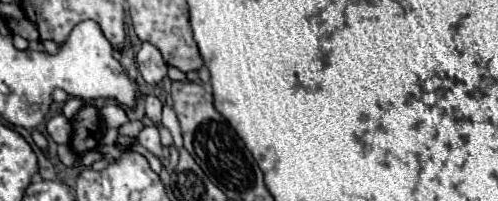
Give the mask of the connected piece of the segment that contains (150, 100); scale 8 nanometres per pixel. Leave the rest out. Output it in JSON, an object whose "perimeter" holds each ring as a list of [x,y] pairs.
{"perimeter":[[[149,95],[149,97],[145,97],[145,109],[147,109],[147,117],[149,117],[153,123],[161,125],[161,109],[163,109],[163,103],[161,103],[157,97]]]}

